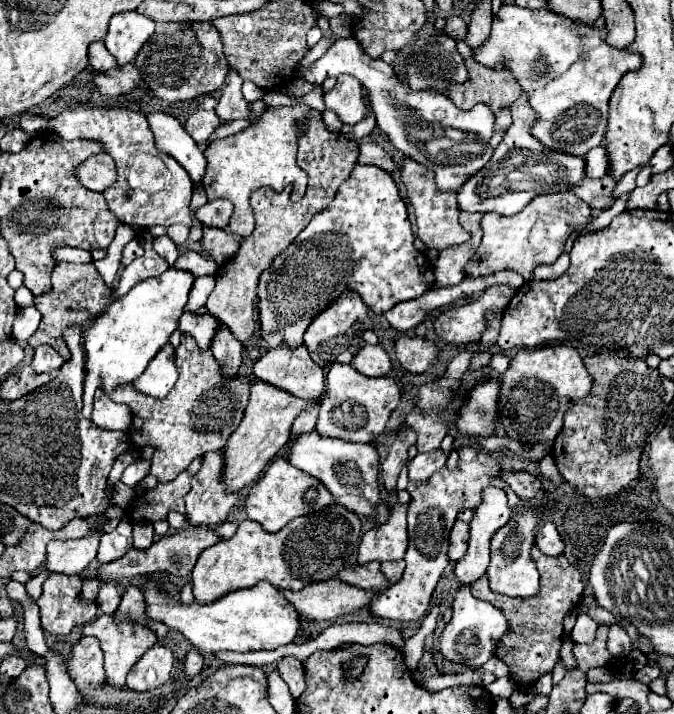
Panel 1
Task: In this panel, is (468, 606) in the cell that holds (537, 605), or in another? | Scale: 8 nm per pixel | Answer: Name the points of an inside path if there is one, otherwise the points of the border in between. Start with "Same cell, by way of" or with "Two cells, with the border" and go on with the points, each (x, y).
Two cells, with the border (469, 585), (474, 598), (489, 602), (493, 607), (501, 610), (508, 621), (508, 631), (500, 638), (500, 641), (497, 641), (495, 655)

